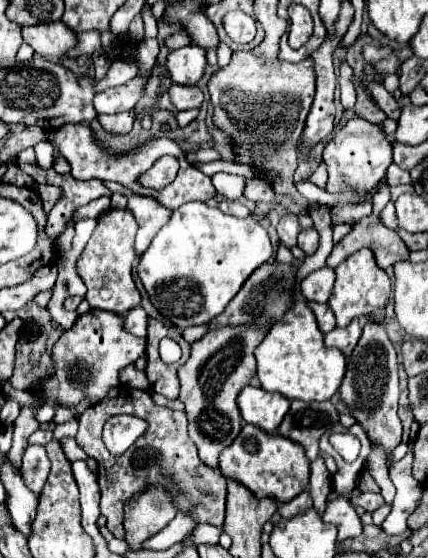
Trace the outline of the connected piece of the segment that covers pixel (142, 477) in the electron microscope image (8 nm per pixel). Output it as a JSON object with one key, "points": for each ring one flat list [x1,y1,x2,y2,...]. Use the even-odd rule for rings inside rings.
{"points":[[121,384,117,388,113,388,97,406,85,410,79,418,79,434,77,434,77,444,81,450,85,450,89,456,93,456,99,464,99,488,101,488,101,514,107,518,107,528,113,532,113,536,117,538,125,538,125,526,123,526,123,520,125,520,125,514,123,514,123,506,137,494,145,492,147,486,153,486,155,484,155,478,169,478,171,480,171,486,169,488,175,488,179,500,177,502,177,510,179,512,185,512,189,510,195,524,213,524,213,526,223,526,223,516,225,516,225,496,227,496,227,484,225,484,225,476,221,474,219,468,209,468,205,466,199,456,197,456,197,448,195,444,189,440,187,436,187,418,185,418,185,412,175,412,175,410,169,410,165,406,157,406,149,392,147,390,139,390,139,388,131,388,127,384],[117,414,131,414,131,416,137,416,141,420,145,420,149,426,147,426,147,432,131,446,131,450,127,450,125,454,121,456,113,456,109,454,109,450,105,448,105,444,101,442,101,428,103,424,107,422,107,418,111,416,117,416]]}

